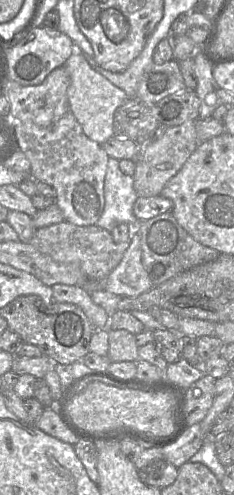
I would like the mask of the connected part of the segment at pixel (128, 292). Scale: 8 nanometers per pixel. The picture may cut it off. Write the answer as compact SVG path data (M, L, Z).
M137 226L132 228L130 245L118 266L107 278L105 291L119 297L137 297L153 286L141 262L141 242Z

